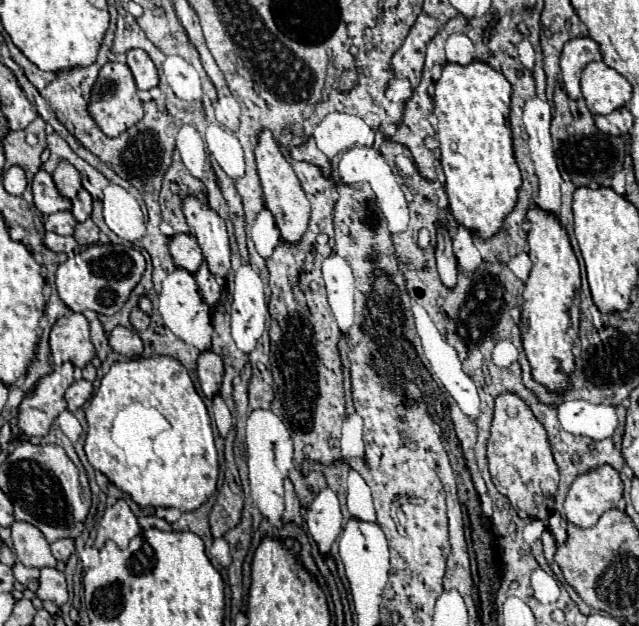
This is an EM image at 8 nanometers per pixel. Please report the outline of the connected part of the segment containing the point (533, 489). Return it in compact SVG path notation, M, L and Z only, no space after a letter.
M500 394L488 440L488 468L494 486L508 496L516 514L526 520L546 520L554 510L554 494L558 488L558 466L554 462L546 430L534 418L532 410L516 394Z

